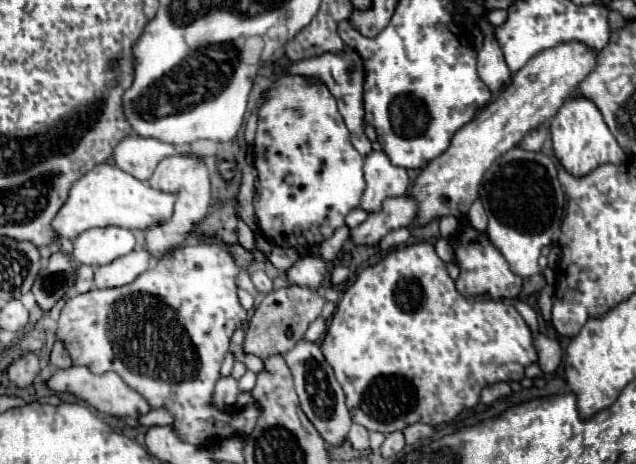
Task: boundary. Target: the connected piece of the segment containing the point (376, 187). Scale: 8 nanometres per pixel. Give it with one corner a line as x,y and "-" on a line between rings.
371,152
367,158
365,158
365,164
363,164
363,174
365,174
365,192
363,192
363,198
361,198
361,208
365,212
379,212
381,210
381,204
385,198
397,198
397,196
405,196
407,194
407,188
409,188
409,176
405,172
405,168
397,168
389,162
387,154
385,152

